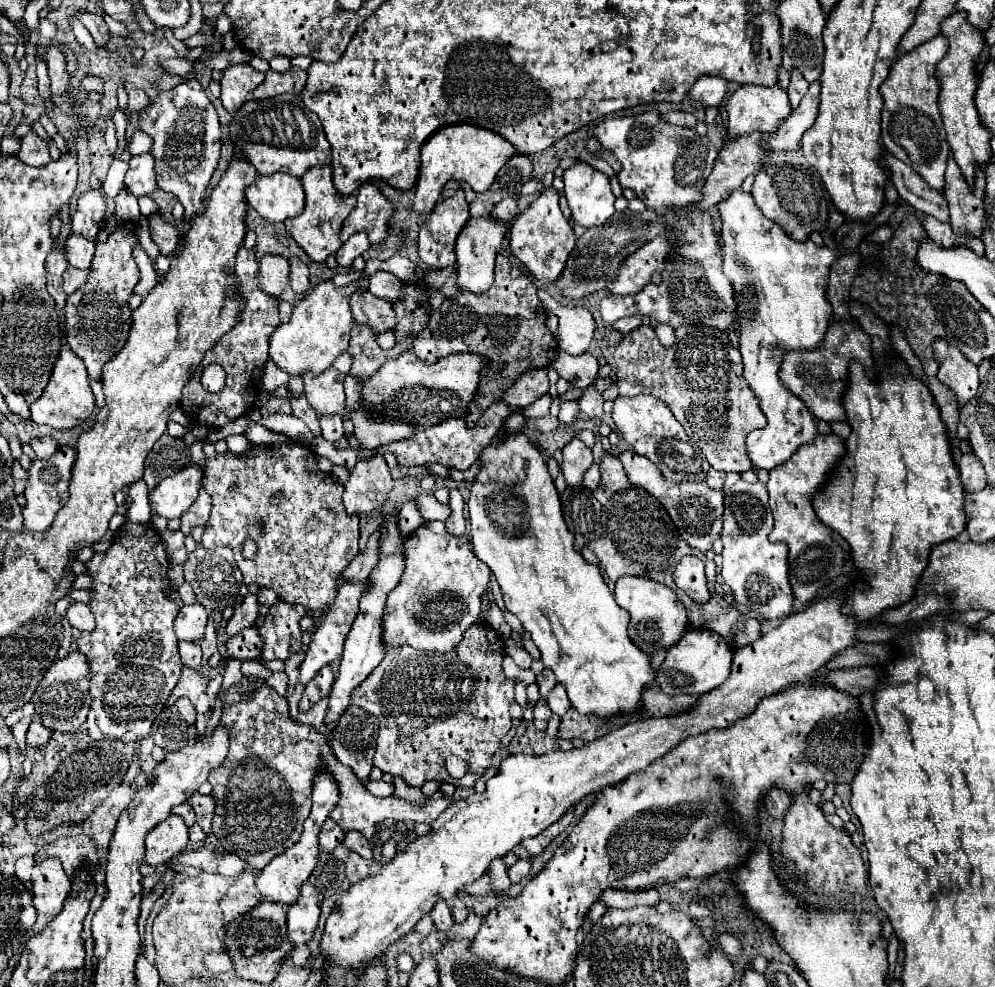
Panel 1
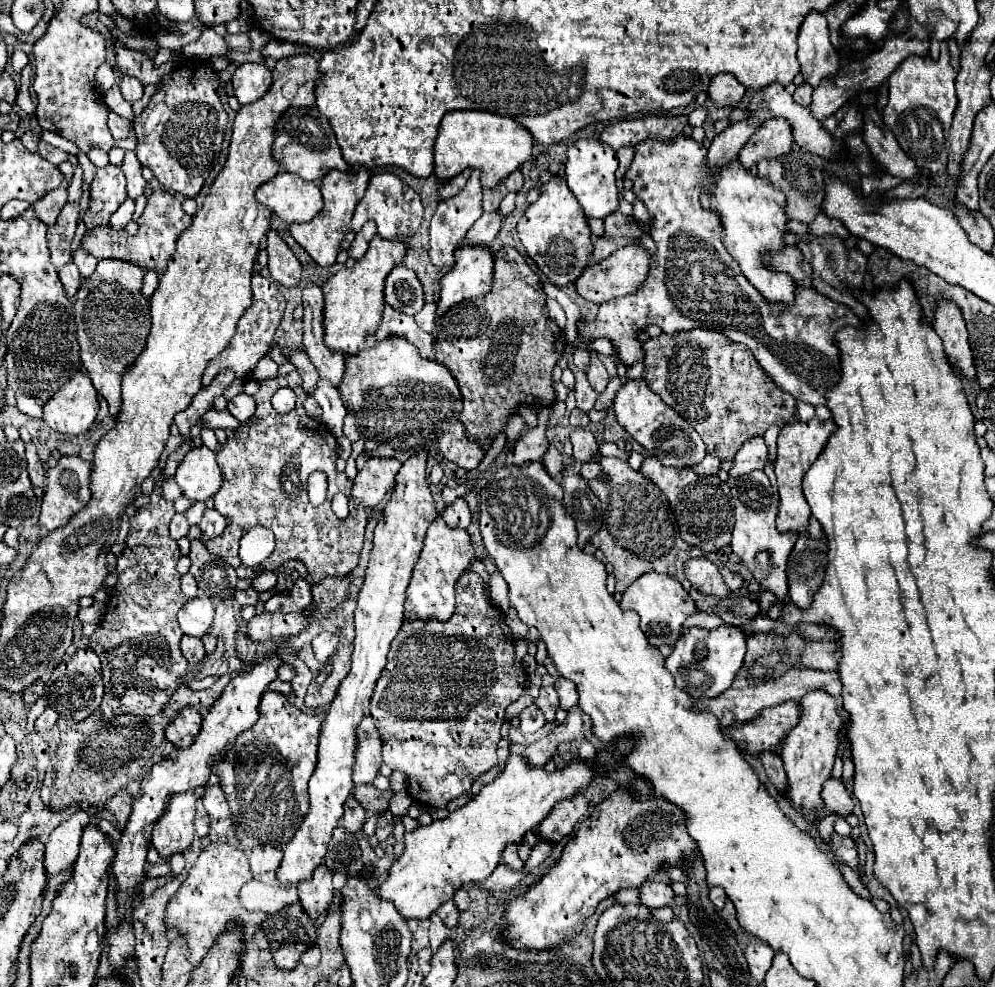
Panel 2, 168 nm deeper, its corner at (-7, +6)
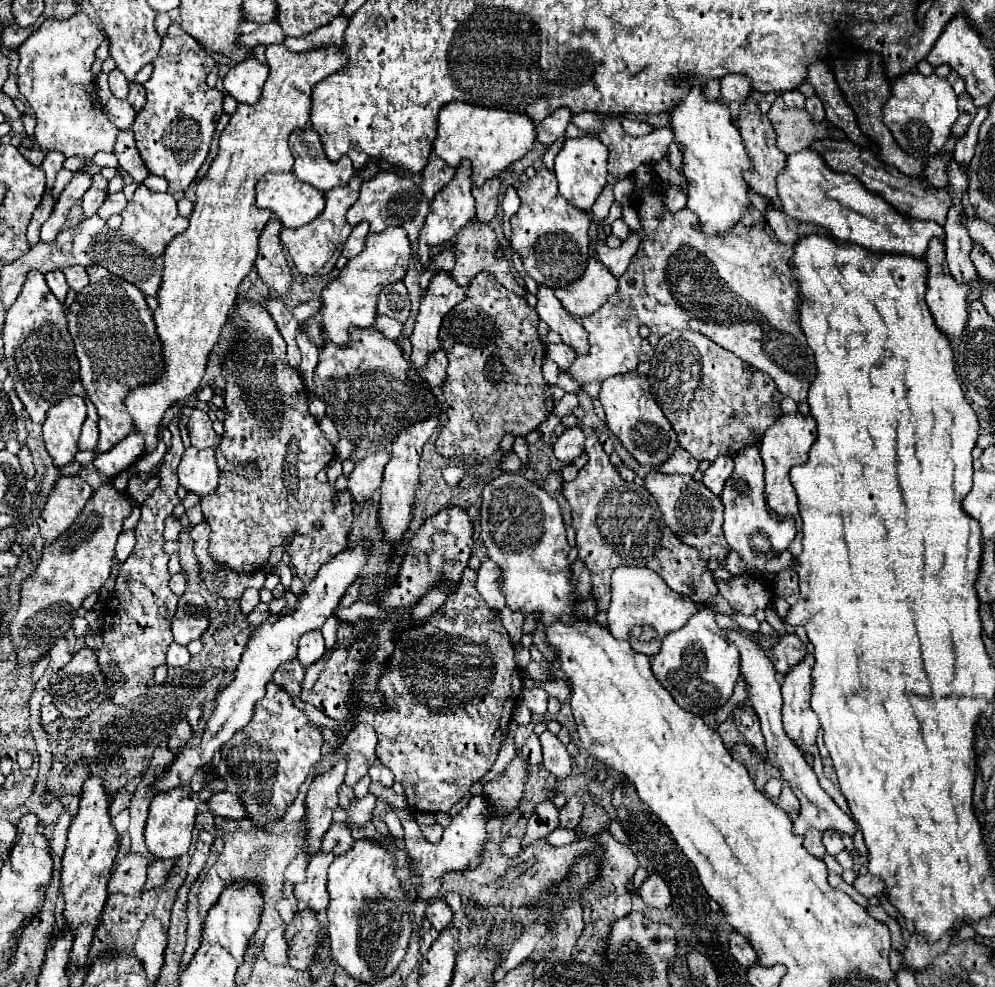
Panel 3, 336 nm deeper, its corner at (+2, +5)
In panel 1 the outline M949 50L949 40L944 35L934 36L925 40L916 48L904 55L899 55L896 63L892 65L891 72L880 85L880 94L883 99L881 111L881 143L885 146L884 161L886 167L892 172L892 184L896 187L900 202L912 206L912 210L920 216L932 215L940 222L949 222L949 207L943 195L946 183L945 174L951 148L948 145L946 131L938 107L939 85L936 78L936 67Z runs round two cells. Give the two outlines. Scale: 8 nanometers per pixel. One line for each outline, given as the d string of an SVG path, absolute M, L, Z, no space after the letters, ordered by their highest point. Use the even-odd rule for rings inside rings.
M944 35L925 40L904 55L899 55L892 65L891 72L880 85L883 99L881 111L881 143L885 151L902 160L921 176L931 191L943 193L945 174L951 148L938 107L939 85L936 67L949 50L949 40Z
M885 153L886 167L892 172L892 184L896 187L900 202L912 206L920 216L932 215L940 222L949 222L949 207L943 193L931 191L912 168L890 153Z

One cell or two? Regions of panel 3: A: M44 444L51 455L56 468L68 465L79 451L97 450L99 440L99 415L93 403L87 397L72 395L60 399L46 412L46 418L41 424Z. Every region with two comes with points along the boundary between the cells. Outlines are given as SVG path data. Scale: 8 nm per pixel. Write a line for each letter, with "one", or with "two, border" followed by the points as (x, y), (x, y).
A: two, border (86, 397), (84, 399), (86, 416), (76, 442), (78, 449)

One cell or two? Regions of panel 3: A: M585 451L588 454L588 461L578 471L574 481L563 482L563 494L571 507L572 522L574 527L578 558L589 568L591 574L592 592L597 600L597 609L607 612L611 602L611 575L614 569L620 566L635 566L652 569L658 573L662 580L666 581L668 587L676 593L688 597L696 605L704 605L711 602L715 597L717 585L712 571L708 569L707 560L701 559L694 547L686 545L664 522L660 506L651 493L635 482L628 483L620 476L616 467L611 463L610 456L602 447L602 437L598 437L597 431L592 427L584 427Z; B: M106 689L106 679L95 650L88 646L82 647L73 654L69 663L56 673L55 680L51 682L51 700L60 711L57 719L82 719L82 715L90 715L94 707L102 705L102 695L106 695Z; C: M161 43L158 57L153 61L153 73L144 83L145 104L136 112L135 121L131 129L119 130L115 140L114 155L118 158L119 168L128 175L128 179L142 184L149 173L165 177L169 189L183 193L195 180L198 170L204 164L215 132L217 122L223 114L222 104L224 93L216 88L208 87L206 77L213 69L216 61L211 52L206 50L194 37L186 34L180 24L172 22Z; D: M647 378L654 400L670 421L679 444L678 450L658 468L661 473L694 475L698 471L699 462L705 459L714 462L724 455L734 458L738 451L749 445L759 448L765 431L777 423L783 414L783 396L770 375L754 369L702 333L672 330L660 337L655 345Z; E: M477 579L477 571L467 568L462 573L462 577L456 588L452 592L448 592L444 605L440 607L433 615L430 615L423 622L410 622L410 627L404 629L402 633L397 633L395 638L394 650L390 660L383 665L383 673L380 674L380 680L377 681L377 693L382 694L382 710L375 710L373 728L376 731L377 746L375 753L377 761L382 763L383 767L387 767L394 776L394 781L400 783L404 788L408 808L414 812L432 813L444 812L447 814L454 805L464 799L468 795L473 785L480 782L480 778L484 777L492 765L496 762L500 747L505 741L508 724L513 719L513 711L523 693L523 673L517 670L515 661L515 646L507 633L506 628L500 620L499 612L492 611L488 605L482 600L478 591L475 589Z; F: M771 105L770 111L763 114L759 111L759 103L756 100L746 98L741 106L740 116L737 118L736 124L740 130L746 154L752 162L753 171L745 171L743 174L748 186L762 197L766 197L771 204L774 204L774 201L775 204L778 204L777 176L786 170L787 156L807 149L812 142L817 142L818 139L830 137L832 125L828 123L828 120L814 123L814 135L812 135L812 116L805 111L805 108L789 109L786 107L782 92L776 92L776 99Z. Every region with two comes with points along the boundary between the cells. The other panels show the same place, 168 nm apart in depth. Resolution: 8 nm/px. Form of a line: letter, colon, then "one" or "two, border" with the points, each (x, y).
A: one
B: one
C: two, border (132, 128), (134, 145), (143, 165), (149, 172)
D: two, border (678, 446), (687, 450), (699, 461)
E: one
F: two, border (767, 114), (766, 119), (772, 125), (775, 132), (775, 146), (786, 156)

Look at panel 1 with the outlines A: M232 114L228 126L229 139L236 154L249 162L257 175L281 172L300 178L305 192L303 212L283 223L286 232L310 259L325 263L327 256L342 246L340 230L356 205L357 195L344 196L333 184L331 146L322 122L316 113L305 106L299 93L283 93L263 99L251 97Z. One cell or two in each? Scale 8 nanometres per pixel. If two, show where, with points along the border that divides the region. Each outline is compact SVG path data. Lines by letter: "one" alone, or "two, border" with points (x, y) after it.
A: two, border (330, 165), (311, 165), (300, 178)

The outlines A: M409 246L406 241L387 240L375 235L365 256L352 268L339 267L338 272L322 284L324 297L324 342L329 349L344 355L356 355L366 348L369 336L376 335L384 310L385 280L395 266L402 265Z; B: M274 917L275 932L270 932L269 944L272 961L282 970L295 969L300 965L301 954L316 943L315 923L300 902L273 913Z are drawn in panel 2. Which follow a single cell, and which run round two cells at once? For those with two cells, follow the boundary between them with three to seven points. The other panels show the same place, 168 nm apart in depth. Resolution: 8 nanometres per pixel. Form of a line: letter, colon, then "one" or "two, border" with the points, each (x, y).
A: one
B: one

